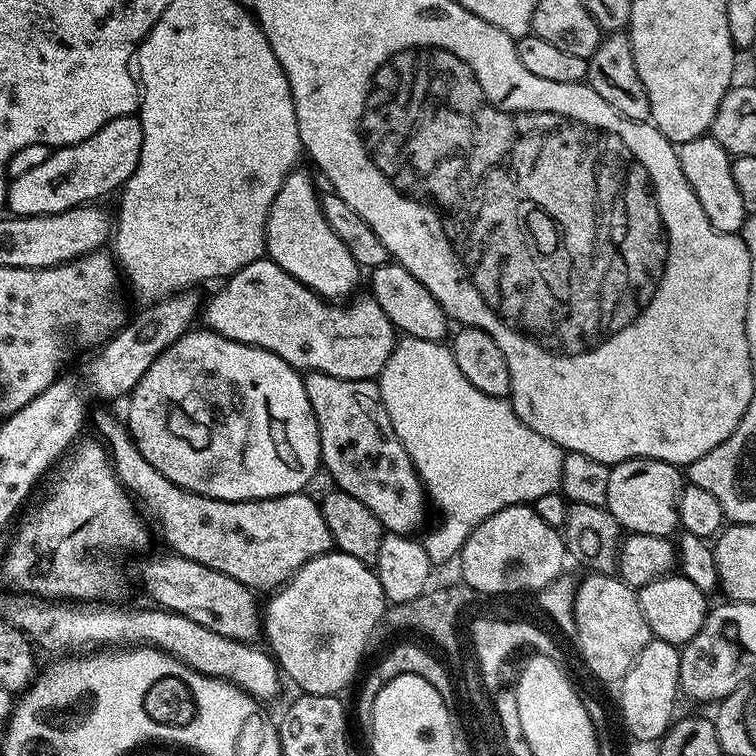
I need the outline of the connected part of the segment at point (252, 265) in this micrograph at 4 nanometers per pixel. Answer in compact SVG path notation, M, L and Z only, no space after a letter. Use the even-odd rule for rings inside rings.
M267 258L250 262L233 276L227 277L226 283L220 287L224 286L225 288L218 289L209 300L207 297L202 308L203 327L234 342L253 344L256 348L270 350L270 354L278 354L282 362L301 373L321 372L347 380L376 380L386 366L390 354L396 349L396 327L390 322L390 318L386 318L386 314L382 314L382 306L378 306L371 294L357 295L348 303L326 300L290 274L286 274L282 266Z

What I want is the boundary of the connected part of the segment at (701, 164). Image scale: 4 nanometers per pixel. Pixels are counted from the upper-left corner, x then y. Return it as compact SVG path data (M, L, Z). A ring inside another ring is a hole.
M710 134L690 138L690 142L675 145L678 154L678 166L682 166L682 174L686 174L686 182L690 182L690 190L694 190L694 198L702 206L706 218L710 218L710 226L719 232L739 233L744 227L746 213L742 197L738 194L738 186L732 173L733 157Z

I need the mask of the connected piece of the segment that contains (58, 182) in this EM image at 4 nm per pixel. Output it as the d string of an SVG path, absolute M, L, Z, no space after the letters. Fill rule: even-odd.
M139 115L114 118L77 144L57 147L34 170L11 177L8 185L7 210L14 216L52 216L71 208L91 205L99 196L123 189L134 174L142 154L142 126Z

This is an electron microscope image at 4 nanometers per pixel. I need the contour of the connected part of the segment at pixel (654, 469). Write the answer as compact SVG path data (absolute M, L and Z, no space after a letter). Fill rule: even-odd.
M627 460L609 467L606 507L610 514L614 514L621 529L638 534L671 537L680 522L678 502L681 487L682 472L677 465L661 460Z

